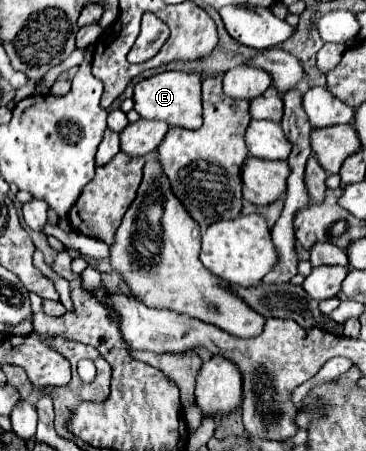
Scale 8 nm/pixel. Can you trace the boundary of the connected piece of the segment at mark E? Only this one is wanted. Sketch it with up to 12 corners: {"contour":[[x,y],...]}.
{"contour":[[166,71],[134,87],[134,109],[200,129],[200,75]]}

